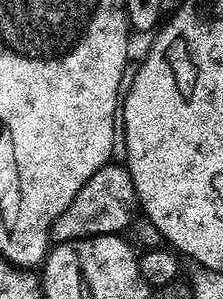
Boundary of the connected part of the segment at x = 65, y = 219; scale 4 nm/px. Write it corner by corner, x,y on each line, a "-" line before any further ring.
109,164
103,166
70,200
70,208
58,216
52,225
51,241
53,243
69,242
79,238
90,238
94,234
115,234
118,228
116,226
133,225
132,206
137,205
136,189
132,183
132,178
128,175
127,169
123,165

